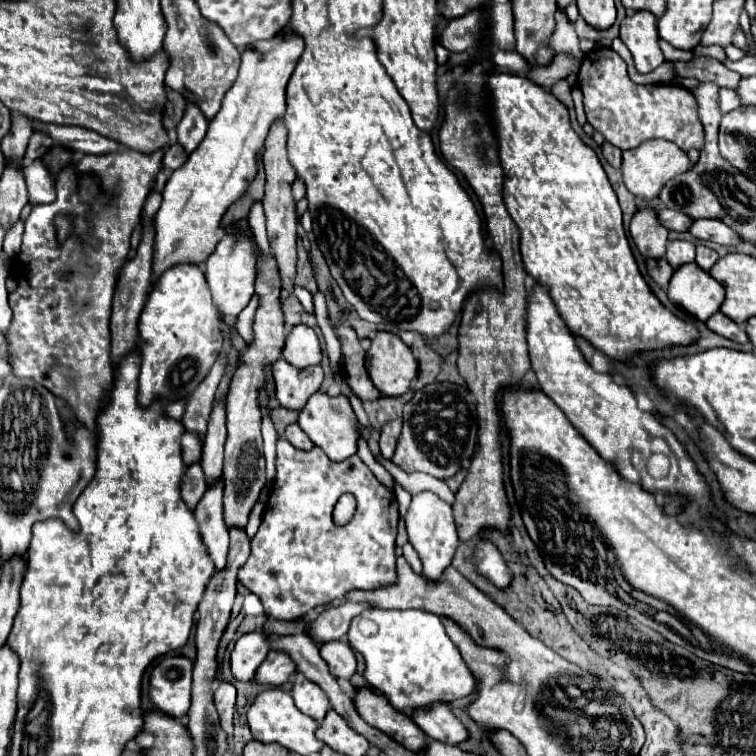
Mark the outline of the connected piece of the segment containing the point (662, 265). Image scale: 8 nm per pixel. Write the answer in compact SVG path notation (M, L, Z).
M666 258L648 260L648 262L646 262L646 268L648 268L648 276L650 276L660 288L668 288L668 282L670 282L674 270L672 270L670 264L666 262Z

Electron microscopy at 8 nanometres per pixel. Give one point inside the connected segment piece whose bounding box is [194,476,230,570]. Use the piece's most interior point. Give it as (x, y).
(214, 533)

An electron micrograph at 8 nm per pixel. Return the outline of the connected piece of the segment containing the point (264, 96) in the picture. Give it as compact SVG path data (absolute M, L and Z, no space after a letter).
M290 34L290 36L286 36L286 40L264 40L258 44L250 44L250 48L246 48L242 52L238 78L232 84L232 88L226 92L220 112L210 120L208 132L206 132L204 140L200 142L200 146L188 156L184 166L174 170L174 174L170 176L170 180L166 182L166 188L162 192L162 204L152 220L152 226L156 230L154 264L152 264L154 278L158 278L160 272L164 272L166 268L170 268L174 264L182 264L182 262L202 264L208 258L208 254L214 250L214 246L218 244L220 218L224 216L224 212L230 204L234 204L248 192L248 186L252 184L252 180L258 174L258 152L264 146L270 126L276 120L284 118L286 84L302 54L302 48L304 48L302 38Z

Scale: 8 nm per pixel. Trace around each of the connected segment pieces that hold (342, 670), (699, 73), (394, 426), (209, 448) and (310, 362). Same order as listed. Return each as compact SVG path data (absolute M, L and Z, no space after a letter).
M342 640L326 642L326 644L322 644L320 654L328 662L330 672L336 678L346 678L348 680L356 672L356 654L346 642L342 642Z
M692 58L688 62L674 62L676 74L680 78L698 78L700 82L714 82L720 88L732 88L736 90L742 76L730 68L726 68L720 60L716 58Z
M392 420L392 422L382 426L382 432L380 432L380 452L382 452L384 458L392 460L400 432L402 432L402 420Z
M224 400L218 402L210 414L208 434L202 452L202 470L206 474L206 482L214 482L222 474L224 460L224 440L226 440L226 408Z
M306 324L294 326L286 338L282 358L296 368L308 368L320 364L322 352L320 352L320 342L316 332Z

